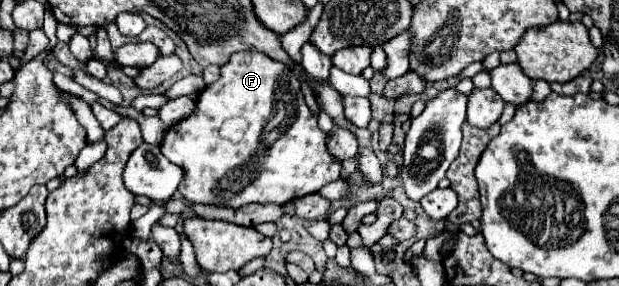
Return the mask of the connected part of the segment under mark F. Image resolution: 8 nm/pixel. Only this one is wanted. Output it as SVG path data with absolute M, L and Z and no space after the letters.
M241 51L221 67L221 77L197 95L193 113L169 127L161 143L161 153L185 171L179 191L183 191L187 203L231 209L251 203L285 205L307 193L317 193L323 185L339 179L341 163L327 151L325 137L317 127L317 117L305 103L301 81L283 63L257 51Z

